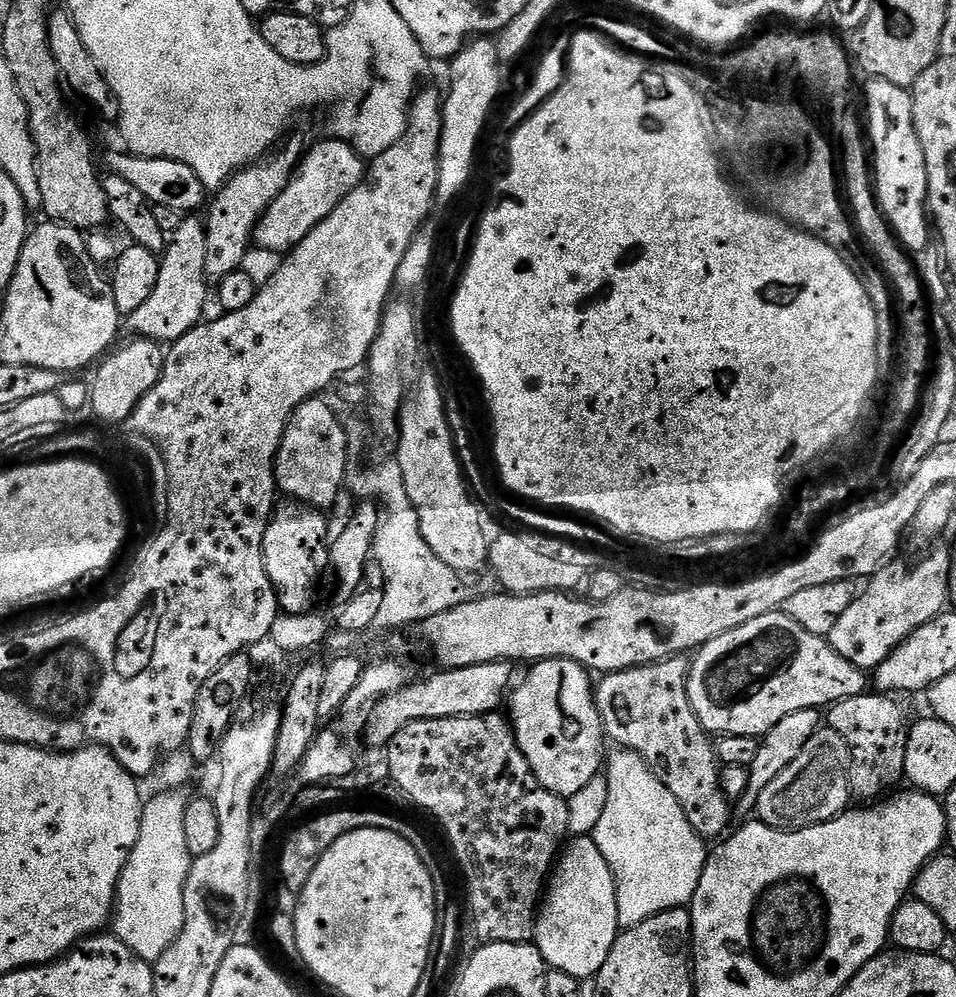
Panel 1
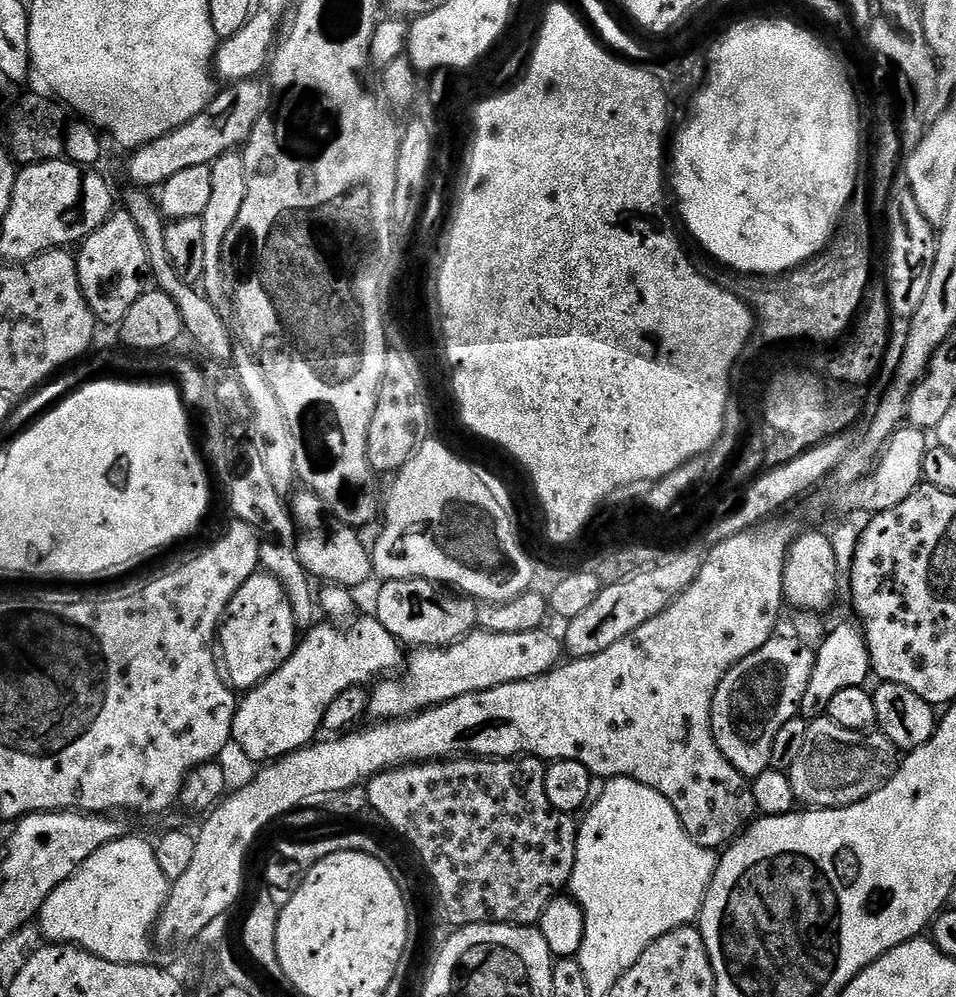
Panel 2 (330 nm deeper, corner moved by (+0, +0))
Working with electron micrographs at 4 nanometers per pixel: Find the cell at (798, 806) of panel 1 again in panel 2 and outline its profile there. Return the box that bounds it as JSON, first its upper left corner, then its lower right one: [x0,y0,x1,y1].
[786,718,898,809]

